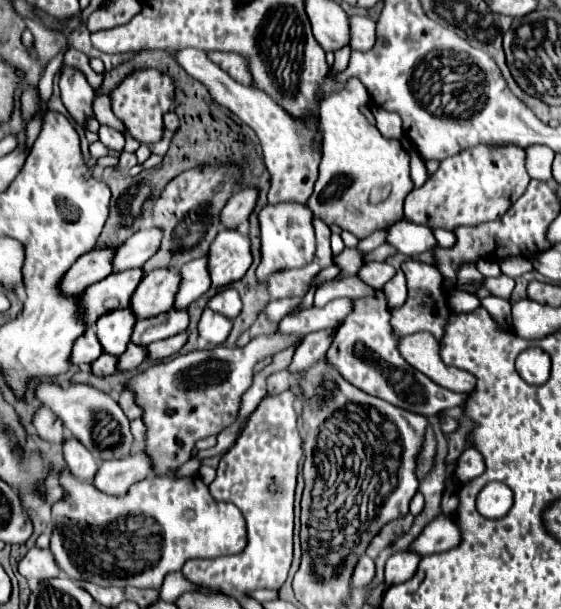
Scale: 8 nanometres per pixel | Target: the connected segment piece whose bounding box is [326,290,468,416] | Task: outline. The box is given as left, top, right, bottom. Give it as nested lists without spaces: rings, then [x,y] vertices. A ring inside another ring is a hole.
[[[378,290],[378,294],[374,294],[374,298],[358,298],[352,302],[354,302],[354,312],[350,312],[350,318],[346,318],[346,322],[342,322],[342,326],[338,326],[334,344],[332,344],[332,348],[330,345],[326,352],[327,360],[333,365],[336,360],[338,372],[348,382],[352,382],[360,390],[364,390],[372,396],[378,396],[398,408],[404,408],[414,414],[422,414],[422,416],[436,416],[446,408],[454,408],[454,406],[460,406],[466,402],[468,394],[456,394],[456,392],[450,392],[450,390],[434,384],[428,376],[424,376],[422,372],[412,368],[400,356],[400,352],[396,348],[398,338],[392,336],[390,310],[386,304],[386,294],[382,290]]]

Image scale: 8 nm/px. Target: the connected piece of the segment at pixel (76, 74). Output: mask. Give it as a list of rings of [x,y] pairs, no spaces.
[[[62,66],[60,92],[66,110],[74,116],[78,124],[84,124],[84,118],[92,116],[92,102],[94,102],[94,88],[88,84],[86,76],[78,68]]]

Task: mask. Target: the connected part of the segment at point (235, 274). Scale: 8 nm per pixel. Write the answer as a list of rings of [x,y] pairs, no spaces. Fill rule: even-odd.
[[[220,230],[210,246],[208,256],[212,286],[228,286],[240,280],[252,264],[250,238],[238,230]]]

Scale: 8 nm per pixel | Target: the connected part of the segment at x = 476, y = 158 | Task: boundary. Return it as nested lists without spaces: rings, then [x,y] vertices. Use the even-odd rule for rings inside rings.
[[[472,146],[470,150],[462,150],[462,154],[446,158],[422,188],[406,196],[404,218],[426,224],[428,228],[446,230],[496,220],[524,194],[530,182],[524,160],[526,152],[520,146],[498,146],[498,150],[490,150],[490,146]]]

